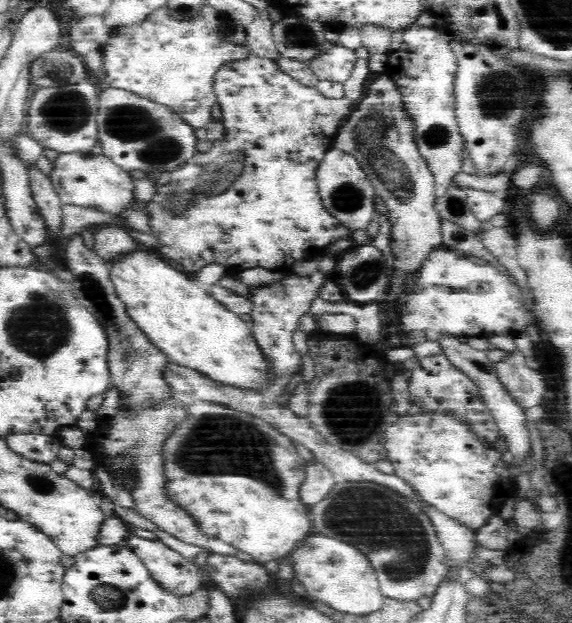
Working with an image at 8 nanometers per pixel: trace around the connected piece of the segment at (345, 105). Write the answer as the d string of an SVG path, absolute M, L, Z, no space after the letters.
M252 54L246 59L230 62L220 67L215 79L215 92L217 102L221 107L223 118L220 119L226 126L226 135L223 140L212 142L211 150L205 154L196 153L178 165L172 171L144 171L147 178L156 185L156 195L146 202L146 214L148 225L152 229L152 235L158 241L158 253L178 265L184 273L198 275L200 269L208 265L222 265L226 267L225 275L228 277L239 277L239 273L251 270L255 267L265 267L276 271L289 271L295 261L306 260L307 258L319 257L321 251L337 239L350 236L351 229L346 227L335 215L332 215L324 207L320 196L320 189L317 184L317 169L323 160L325 153L334 147L337 131L341 126L340 120L344 115L350 113L351 101L344 97L342 99L330 99L320 95L316 88L306 87L298 80L290 77L287 73L277 68L276 62L268 58L261 58Z

